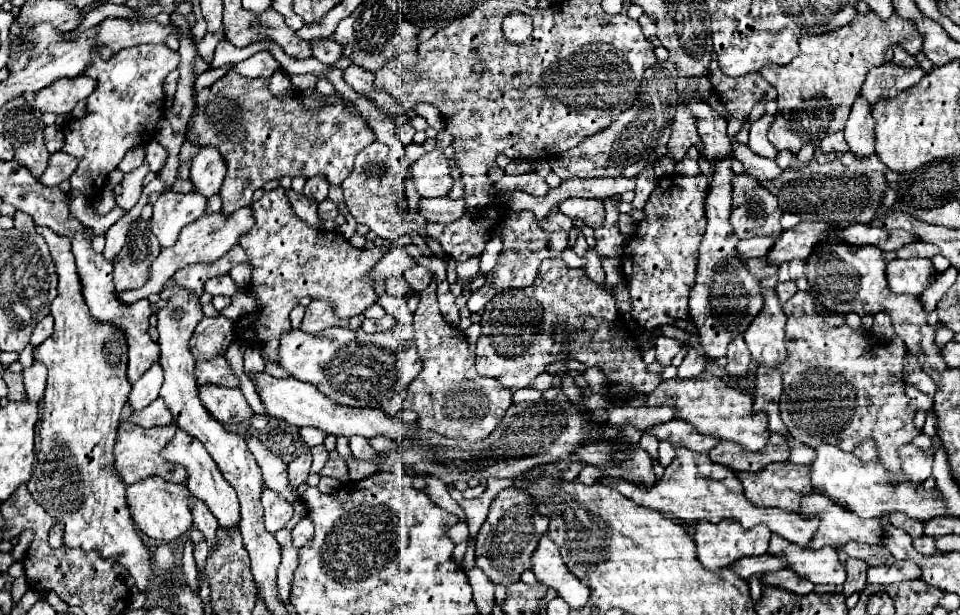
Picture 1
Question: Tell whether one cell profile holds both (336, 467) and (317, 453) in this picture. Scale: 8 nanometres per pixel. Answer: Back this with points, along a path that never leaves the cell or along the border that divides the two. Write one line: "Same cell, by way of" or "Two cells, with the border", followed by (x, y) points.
Two cells, with the border (319, 474), (320, 470), (326, 465), (326, 462), (329, 460), (329, 453)

